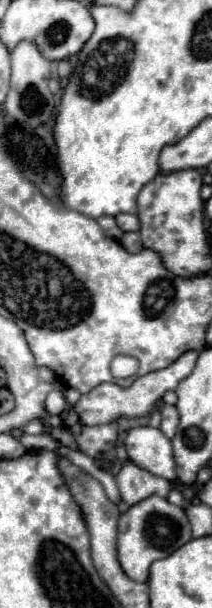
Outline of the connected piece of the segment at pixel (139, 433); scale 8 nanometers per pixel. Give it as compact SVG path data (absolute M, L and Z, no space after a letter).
M141 426L127 430L125 436L127 456L139 468L161 476L165 480L175 480L175 464L173 464L173 450L171 440L158 429Z

